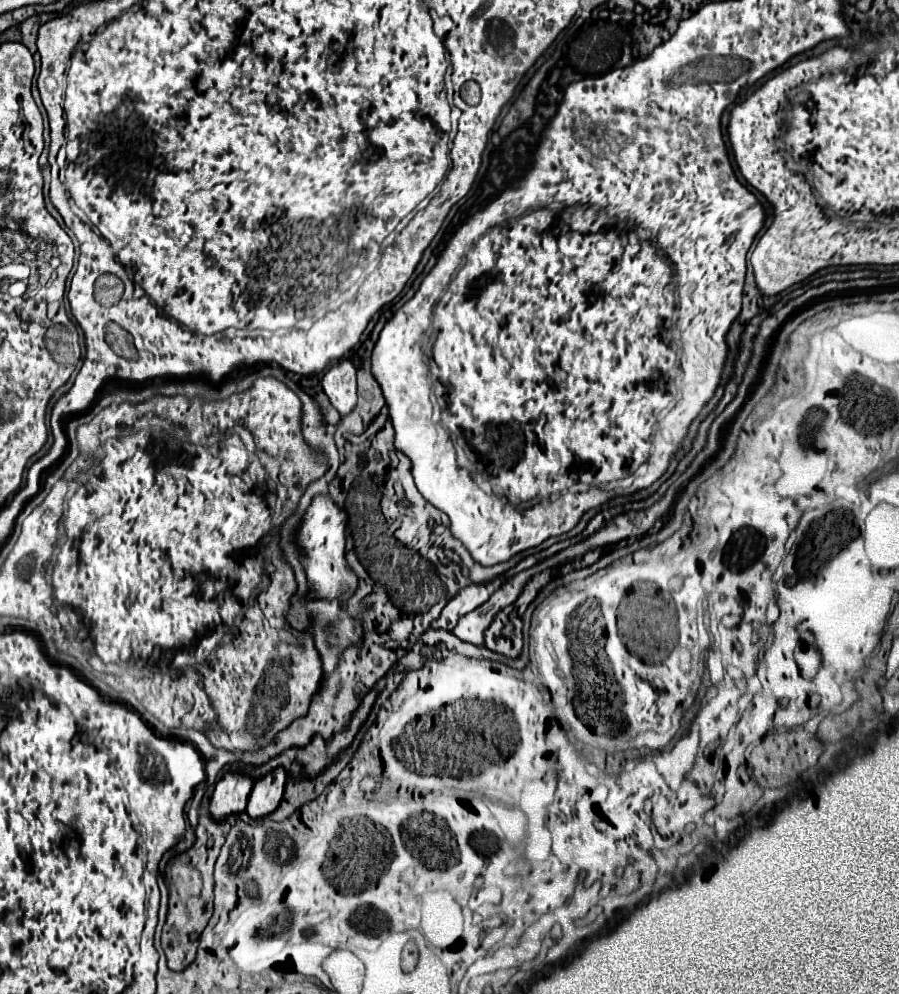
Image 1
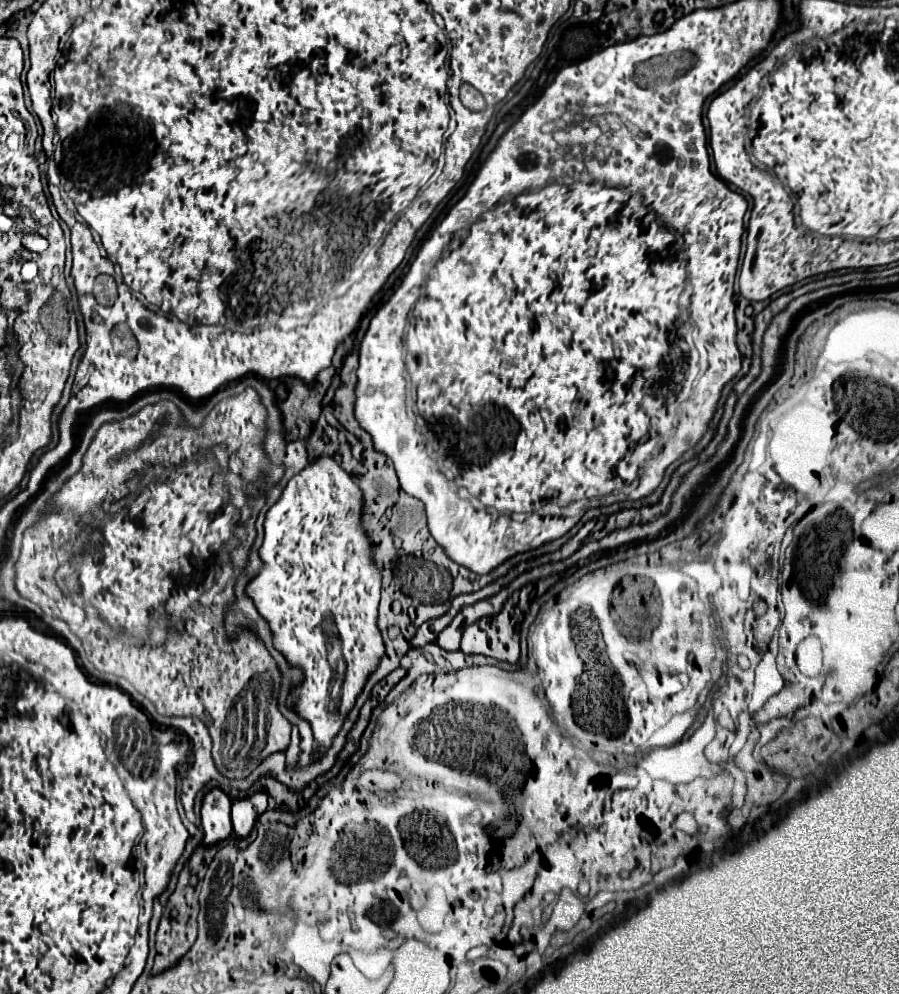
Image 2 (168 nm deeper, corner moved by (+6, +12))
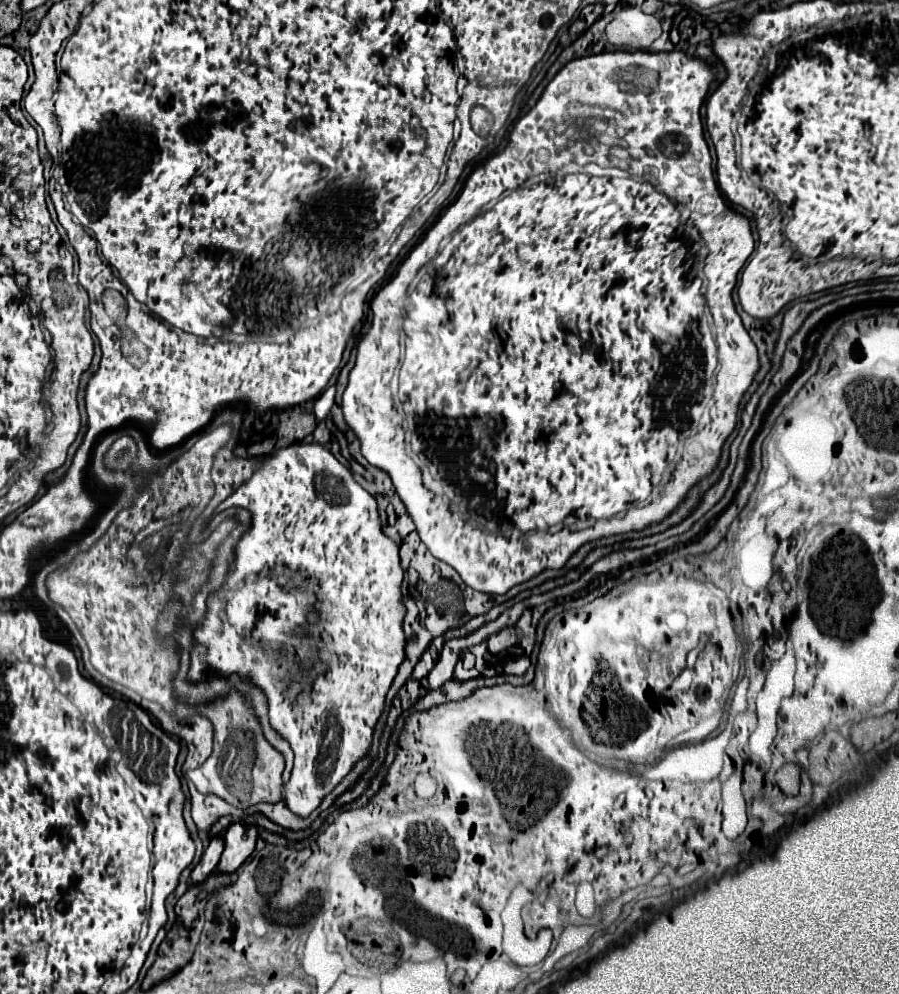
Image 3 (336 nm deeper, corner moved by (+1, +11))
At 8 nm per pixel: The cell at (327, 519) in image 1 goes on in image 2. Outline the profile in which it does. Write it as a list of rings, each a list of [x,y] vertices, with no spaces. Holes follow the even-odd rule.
[[[318,456],[304,470],[288,480],[278,502],[266,512],[264,542],[258,550],[264,564],[258,576],[252,578],[246,588],[246,594],[254,602],[258,614],[270,626],[274,648],[286,658],[292,668],[300,668],[304,674],[302,684],[290,688],[286,706],[294,708],[294,712],[312,728],[312,760],[322,758],[324,752],[330,750],[336,734],[344,726],[346,716],[354,708],[354,702],[360,696],[368,676],[376,670],[380,658],[384,656],[384,640],[378,630],[382,576],[374,562],[372,542],[362,526],[362,516],[362,490],[336,464],[332,456]]]

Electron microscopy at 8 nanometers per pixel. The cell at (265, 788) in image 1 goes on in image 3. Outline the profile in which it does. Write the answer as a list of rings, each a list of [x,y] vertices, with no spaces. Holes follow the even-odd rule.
[[[239,821],[231,823],[225,833],[225,851],[219,861],[219,871],[231,873],[253,853],[259,829],[255,825],[243,825]]]

